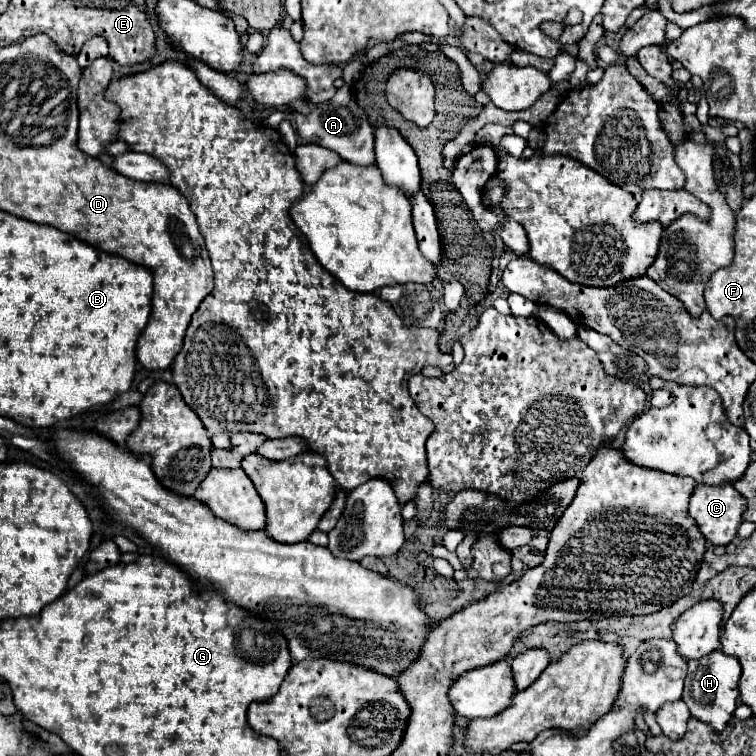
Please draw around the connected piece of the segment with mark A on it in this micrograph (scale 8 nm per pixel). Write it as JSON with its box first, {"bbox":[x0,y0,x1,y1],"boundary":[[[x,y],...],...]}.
{"bbox":[296,84,374,164],"boundary":[[[346,84],[330,100],[314,106],[310,114],[296,116],[296,130],[306,142],[324,146],[350,164],[374,164],[374,128],[368,124],[364,110],[356,104],[350,86]]]}

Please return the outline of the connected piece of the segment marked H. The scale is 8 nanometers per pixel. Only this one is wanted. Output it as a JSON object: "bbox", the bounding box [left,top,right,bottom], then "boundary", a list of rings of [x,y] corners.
{"bbox":[682,650,740,732],"boundary":[[[714,650],[710,652],[710,656],[704,656],[702,660],[688,662],[688,674],[686,674],[682,700],[688,704],[690,714],[694,718],[708,724],[714,732],[722,732],[736,710],[736,700],[740,696],[738,680],[740,680],[738,660],[734,660],[734,656],[726,656],[720,650]]]}

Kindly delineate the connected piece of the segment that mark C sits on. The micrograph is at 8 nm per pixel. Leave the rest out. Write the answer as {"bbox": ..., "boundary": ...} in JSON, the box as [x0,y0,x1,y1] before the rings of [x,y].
{"bbox":[690,484,748,546],"boundary":[[[730,484],[696,486],[690,500],[690,516],[712,546],[726,546],[736,538],[748,502]]]}

